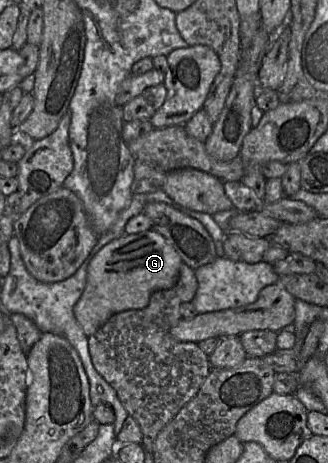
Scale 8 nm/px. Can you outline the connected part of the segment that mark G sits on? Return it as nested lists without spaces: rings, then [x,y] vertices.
[[[152,229],[124,234],[107,243],[89,263],[85,289],[73,308],[85,335],[93,335],[116,313],[145,308],[153,292],[174,287],[182,262],[176,250]]]

